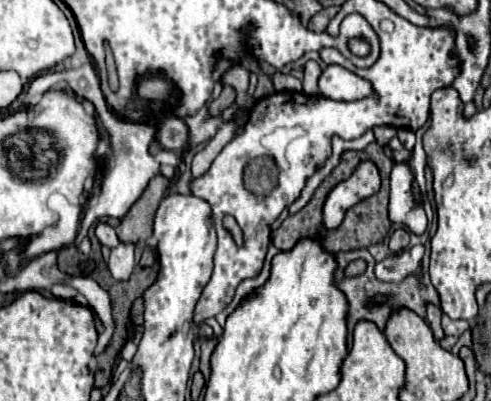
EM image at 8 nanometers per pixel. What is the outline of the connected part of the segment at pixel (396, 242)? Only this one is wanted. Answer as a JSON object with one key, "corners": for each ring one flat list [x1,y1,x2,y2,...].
{"corners":[[397,229,397,231,391,233,391,237,389,237,389,249,393,253,399,253,407,245,409,245,409,233,405,229]]}

